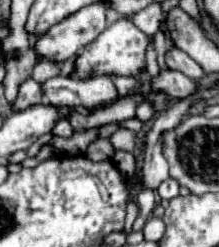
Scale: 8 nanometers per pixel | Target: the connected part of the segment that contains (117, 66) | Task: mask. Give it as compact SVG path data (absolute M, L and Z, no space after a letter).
M121 18L107 26L91 44L87 44L75 62L75 70L71 72L73 78L89 78L89 76L103 76L103 74L123 74L123 76L137 76L145 68L145 48L149 44L149 36L143 34L129 18Z

